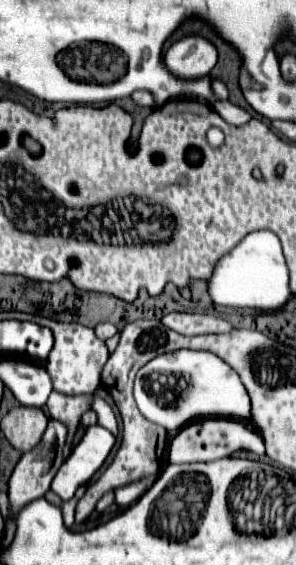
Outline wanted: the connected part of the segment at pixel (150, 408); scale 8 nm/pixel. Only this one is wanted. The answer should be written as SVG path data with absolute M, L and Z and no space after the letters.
M178 349L158 355L138 371L134 399L140 413L166 431L178 431L194 417L250 419L250 399L238 373L210 351Z

